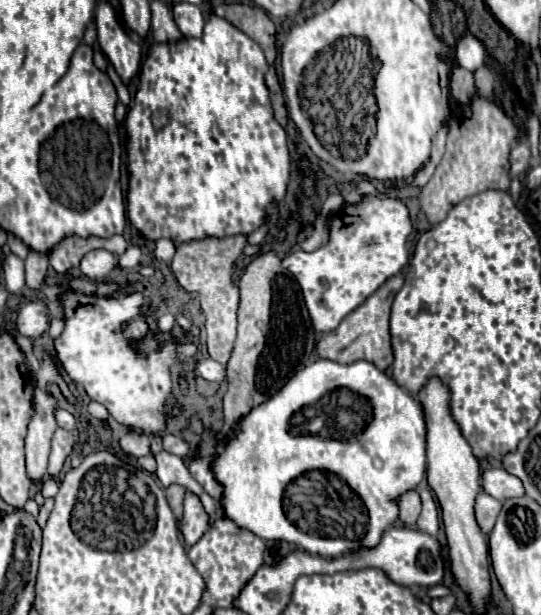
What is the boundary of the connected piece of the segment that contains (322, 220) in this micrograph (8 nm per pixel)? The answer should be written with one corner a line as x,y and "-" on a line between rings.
318,216
316,222
314,222
314,234
310,238
306,238
300,248
304,252
312,252
312,250
318,250
320,246
324,246
328,242
328,236
330,236
330,230
328,230
328,218
326,216

